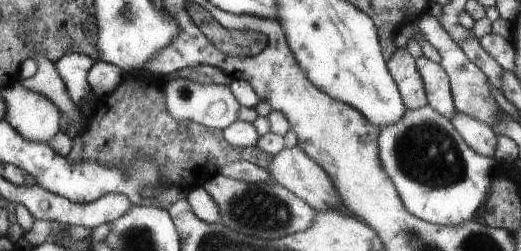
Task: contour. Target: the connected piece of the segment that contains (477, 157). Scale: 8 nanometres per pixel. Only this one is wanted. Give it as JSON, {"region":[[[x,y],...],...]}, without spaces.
{"region":[[[430,103],[417,109],[407,108],[404,118],[380,129],[381,163],[414,216],[437,225],[479,219],[493,176],[501,167],[495,158],[474,152],[450,118],[442,116]]]}

